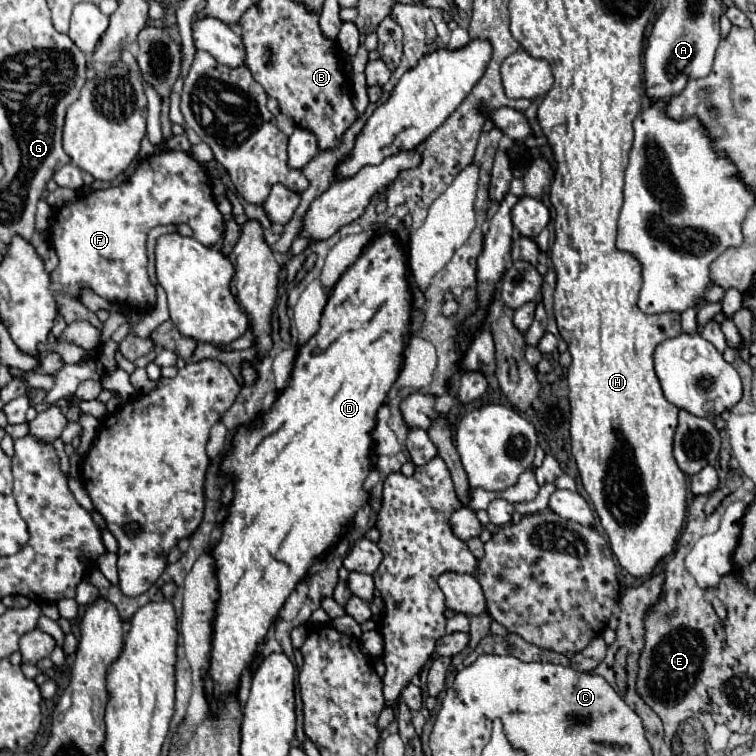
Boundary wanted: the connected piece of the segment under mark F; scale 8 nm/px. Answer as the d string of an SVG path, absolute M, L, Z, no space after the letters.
M164 150L158 156L142 160L136 172L122 182L106 190L94 190L88 196L80 196L76 202L70 202L58 208L56 218L50 228L50 242L60 258L58 266L52 270L50 280L62 286L62 292L78 298L82 288L90 288L94 294L106 298L108 302L130 304L134 308L146 310L156 304L156 290L148 278L148 252L146 236L150 228L160 224L188 224L194 230L194 238L204 246L214 246L224 232L224 218L216 206L212 194L212 182L208 172L200 162L196 162L188 152Z

